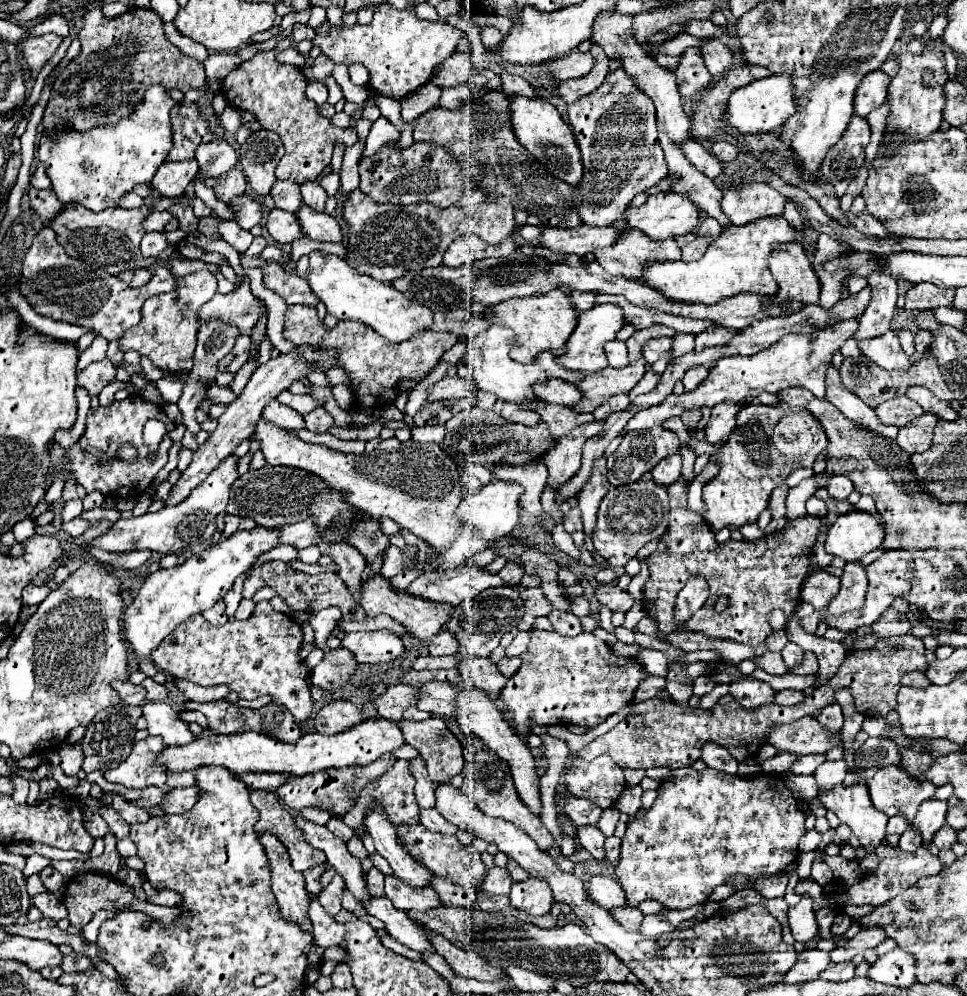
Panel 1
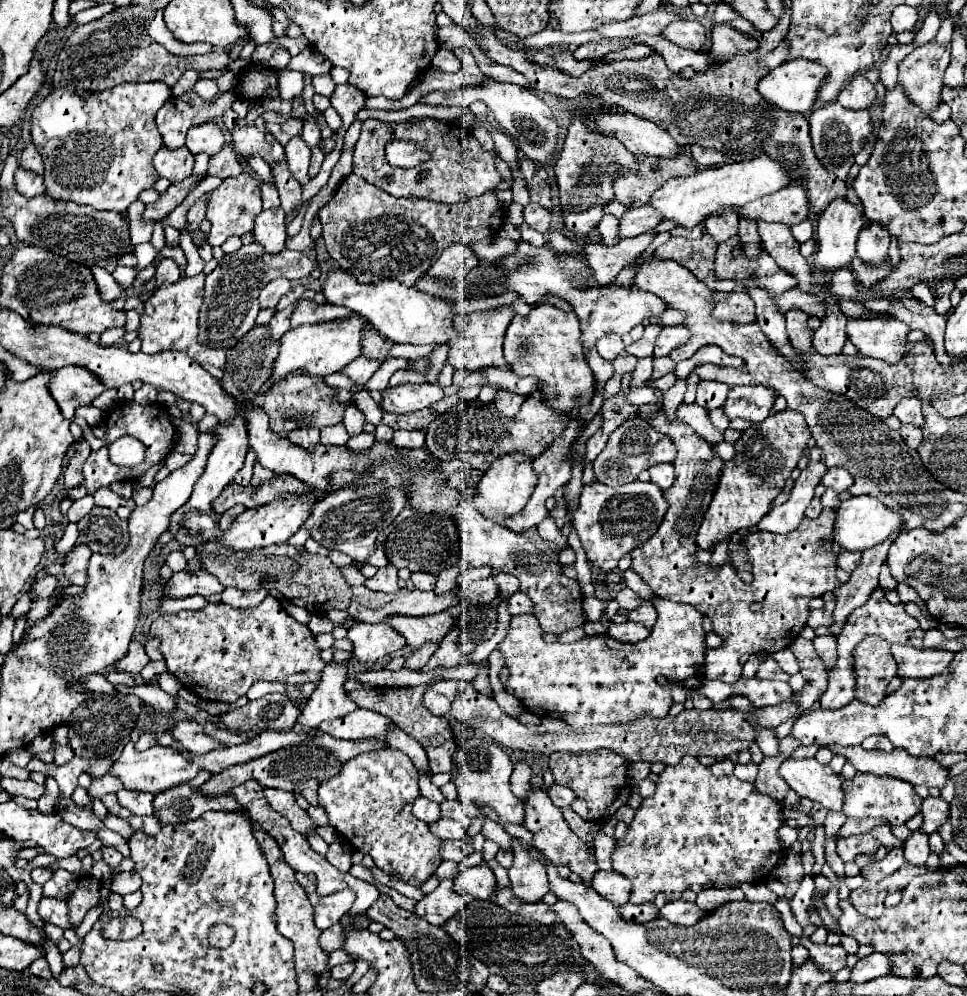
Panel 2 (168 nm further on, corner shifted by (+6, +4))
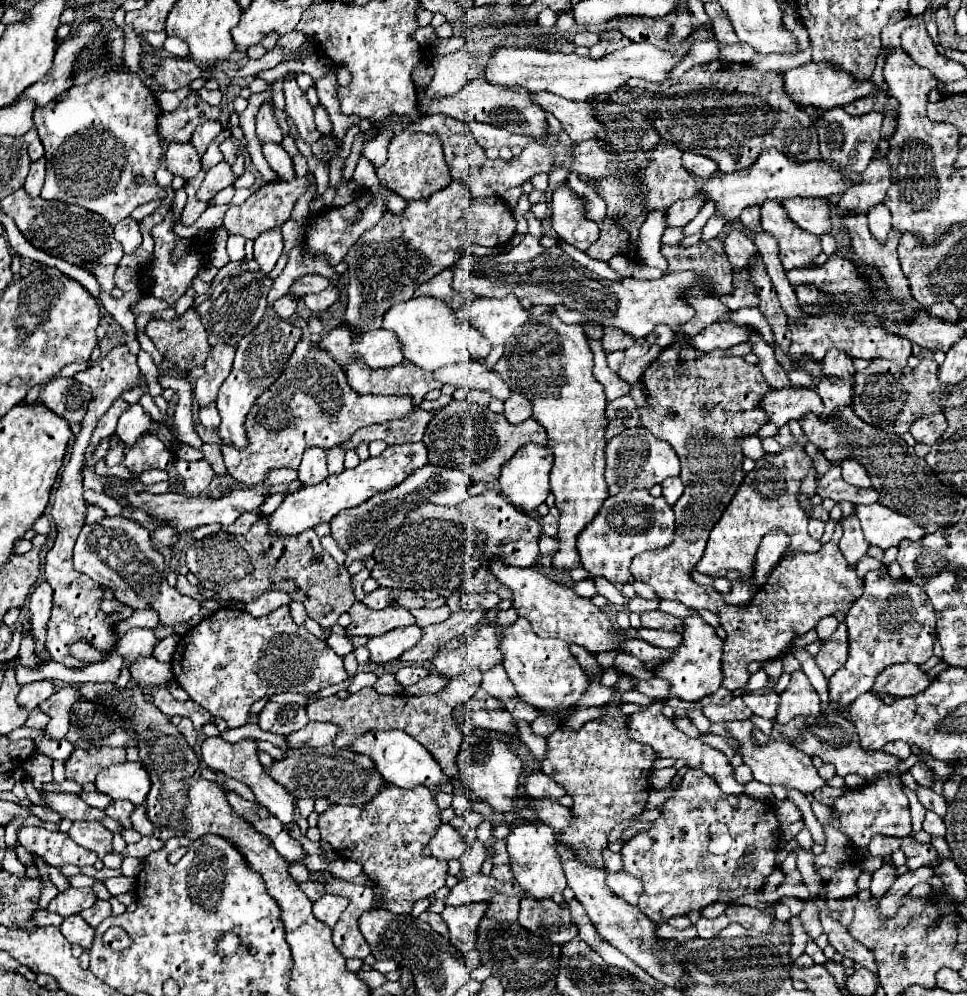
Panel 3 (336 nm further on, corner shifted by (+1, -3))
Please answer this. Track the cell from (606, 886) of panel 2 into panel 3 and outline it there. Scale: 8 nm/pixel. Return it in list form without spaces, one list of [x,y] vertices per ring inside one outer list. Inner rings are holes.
[[[627,872],[607,874],[607,886],[613,890],[613,894],[617,894],[623,900],[627,900],[629,904],[637,904],[639,896],[643,894],[641,880],[629,876]]]

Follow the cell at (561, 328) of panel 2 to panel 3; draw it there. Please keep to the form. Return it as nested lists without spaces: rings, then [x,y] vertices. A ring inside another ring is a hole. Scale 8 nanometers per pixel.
[[[553,316],[547,324],[525,324],[525,326],[521,326],[521,328],[509,338],[509,342],[507,342],[507,346],[505,346],[505,352],[503,352],[501,360],[495,364],[493,370],[503,378],[505,384],[511,386],[513,392],[523,394],[523,396],[533,404],[533,418],[547,430],[547,436],[555,442],[555,446],[553,446],[555,464],[553,464],[553,470],[551,470],[551,492],[555,494],[555,506],[561,510],[561,518],[559,518],[559,528],[557,528],[559,550],[557,550],[557,554],[553,556],[553,566],[555,566],[557,570],[571,570],[571,568],[579,566],[579,552],[577,552],[577,546],[575,546],[579,532],[597,516],[597,512],[601,510],[601,504],[609,498],[609,488],[607,488],[607,482],[605,482],[605,476],[603,476],[603,472],[605,472],[605,444],[607,444],[607,442],[605,442],[605,428],[607,428],[605,406],[607,406],[607,400],[605,400],[605,388],[603,388],[603,386],[595,380],[595,376],[593,376],[593,352],[589,350],[589,344],[587,344],[587,338],[585,338],[585,330],[583,330],[583,326],[577,326],[577,324],[571,324],[571,326],[569,326],[569,324],[565,324],[565,322],[563,322],[561,318],[557,318],[557,316]]]

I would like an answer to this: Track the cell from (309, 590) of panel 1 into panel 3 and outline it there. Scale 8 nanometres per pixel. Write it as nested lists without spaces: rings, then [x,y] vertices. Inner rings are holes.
[[[261,516],[247,534],[233,536],[229,532],[217,532],[217,534],[211,534],[211,536],[205,536],[201,540],[191,542],[185,556],[187,556],[189,572],[193,572],[199,578],[199,586],[215,592],[219,598],[249,602],[249,600],[257,598],[259,594],[263,594],[267,590],[285,590],[285,592],[289,592],[289,596],[299,598],[307,608],[307,616],[313,618],[315,622],[319,622],[321,628],[325,628],[325,630],[333,628],[337,624],[339,616],[343,612],[347,612],[355,602],[351,582],[349,582],[351,574],[347,572],[345,566],[339,566],[323,550],[321,540],[315,534],[315,530],[309,530],[309,532],[303,532],[303,534],[297,534],[297,536],[277,536],[277,540],[271,540],[269,520],[265,520]]]

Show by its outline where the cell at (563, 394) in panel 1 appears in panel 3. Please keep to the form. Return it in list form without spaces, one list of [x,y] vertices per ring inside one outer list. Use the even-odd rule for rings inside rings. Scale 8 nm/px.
[[[467,360],[467,362],[439,368],[433,372],[433,378],[439,380],[441,384],[453,384],[455,388],[485,390],[499,400],[507,400],[511,396],[509,386],[503,384],[503,380],[493,370],[481,366],[481,362],[477,360]]]

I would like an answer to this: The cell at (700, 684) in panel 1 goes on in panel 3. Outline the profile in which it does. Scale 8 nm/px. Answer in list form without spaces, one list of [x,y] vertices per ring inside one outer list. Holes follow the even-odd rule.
[[[765,694],[765,696],[745,696],[743,698],[745,704],[751,708],[751,712],[755,716],[763,716],[763,718],[775,718],[777,714],[777,700],[779,700],[779,694]]]

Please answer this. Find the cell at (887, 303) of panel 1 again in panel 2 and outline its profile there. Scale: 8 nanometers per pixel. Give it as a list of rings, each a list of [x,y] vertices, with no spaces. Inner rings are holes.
[[[870,223],[866,229],[860,231],[858,237],[858,245],[856,245],[856,255],[872,265],[872,267],[880,267],[884,265],[884,257],[888,253],[888,245],[890,245],[890,235],[882,225]]]

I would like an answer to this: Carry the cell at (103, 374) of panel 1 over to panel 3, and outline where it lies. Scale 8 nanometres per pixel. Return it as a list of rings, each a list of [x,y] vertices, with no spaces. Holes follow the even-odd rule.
[[[61,376],[49,380],[39,394],[39,402],[57,416],[65,418],[67,422],[81,422],[87,412],[89,400],[91,400],[89,388],[77,384],[75,378]]]

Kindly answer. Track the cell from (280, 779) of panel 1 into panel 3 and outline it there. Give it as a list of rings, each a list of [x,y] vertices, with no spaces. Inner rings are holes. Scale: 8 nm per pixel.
[[[333,746],[287,752],[285,760],[273,762],[273,766],[265,768],[265,772],[275,782],[285,786],[285,790],[291,792],[295,798],[327,798],[333,804],[359,806],[359,808],[365,808],[365,804],[369,804],[369,800],[377,796],[377,790],[387,786],[387,782],[377,772],[369,756],[351,750],[337,750]]]

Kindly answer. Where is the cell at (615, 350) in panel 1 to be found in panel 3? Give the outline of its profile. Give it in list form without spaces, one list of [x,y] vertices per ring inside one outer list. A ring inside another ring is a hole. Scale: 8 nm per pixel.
[[[603,328],[603,350],[615,352],[615,350],[627,350],[633,346],[633,336],[625,336],[625,332],[617,332],[617,328]]]

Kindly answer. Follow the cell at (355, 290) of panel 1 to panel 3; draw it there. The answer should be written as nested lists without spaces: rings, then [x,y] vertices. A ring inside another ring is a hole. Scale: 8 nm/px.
[[[411,298],[395,304],[383,318],[383,328],[393,330],[401,340],[403,354],[409,362],[425,370],[437,370],[447,364],[469,358],[487,358],[491,344],[477,332],[477,328],[457,320],[455,312],[437,298]]]

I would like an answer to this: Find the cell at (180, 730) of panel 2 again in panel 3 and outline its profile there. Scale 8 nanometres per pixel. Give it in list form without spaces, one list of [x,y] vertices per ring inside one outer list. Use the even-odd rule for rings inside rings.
[[[221,736],[217,738],[207,738],[201,746],[201,762],[215,770],[215,772],[223,772],[227,774],[229,778],[235,778],[243,784],[247,784],[255,796],[257,796],[257,802],[261,806],[265,806],[273,816],[277,816],[283,824],[289,824],[293,820],[293,796],[289,792],[285,792],[285,788],[281,784],[277,784],[269,774],[265,774],[265,768],[261,766],[259,762],[259,748],[257,748],[257,740],[253,738],[245,738],[245,740],[239,740],[235,744],[229,744],[225,742]]]

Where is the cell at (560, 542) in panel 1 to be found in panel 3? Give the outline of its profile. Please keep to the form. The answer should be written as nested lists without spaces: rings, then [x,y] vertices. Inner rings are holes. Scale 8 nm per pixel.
[[[593,580],[577,582],[577,584],[575,584],[575,592],[581,594],[583,598],[593,598],[593,596],[597,596],[597,588],[595,588],[595,582],[593,582]]]

